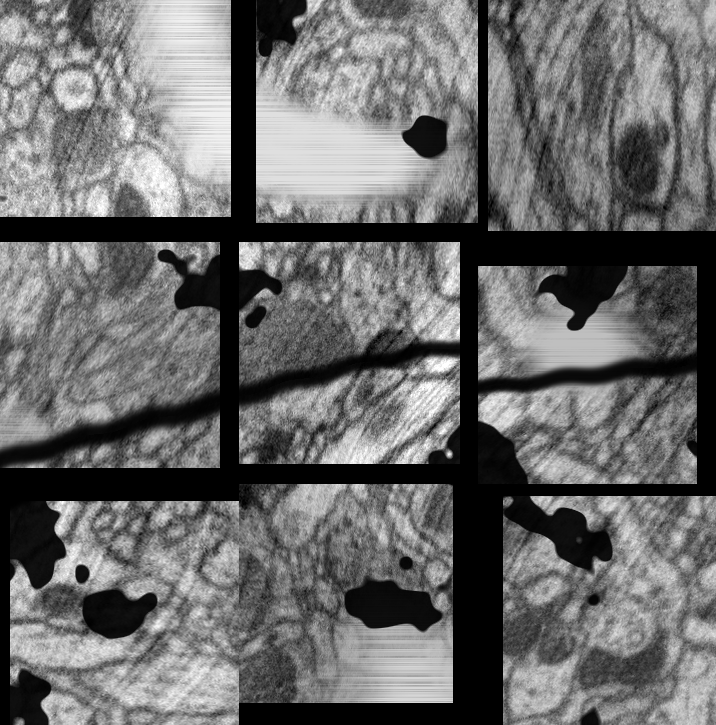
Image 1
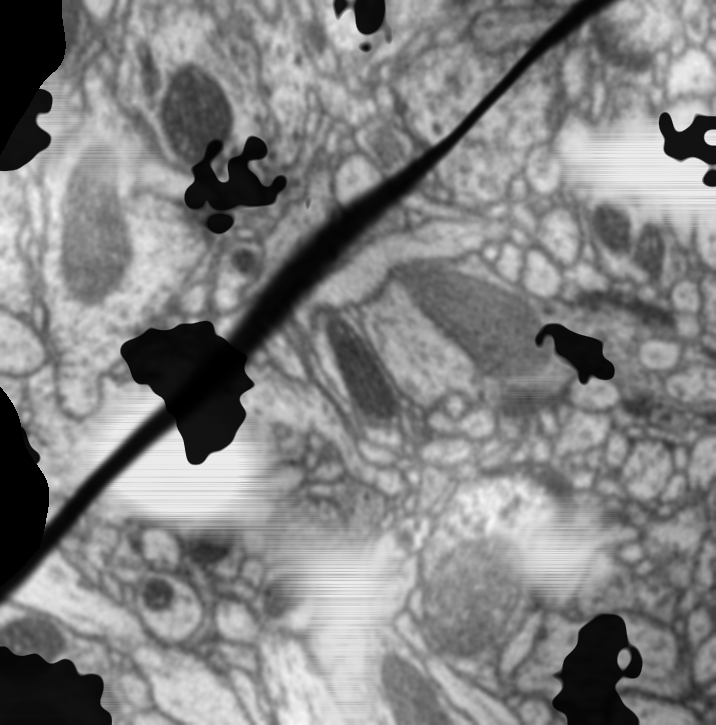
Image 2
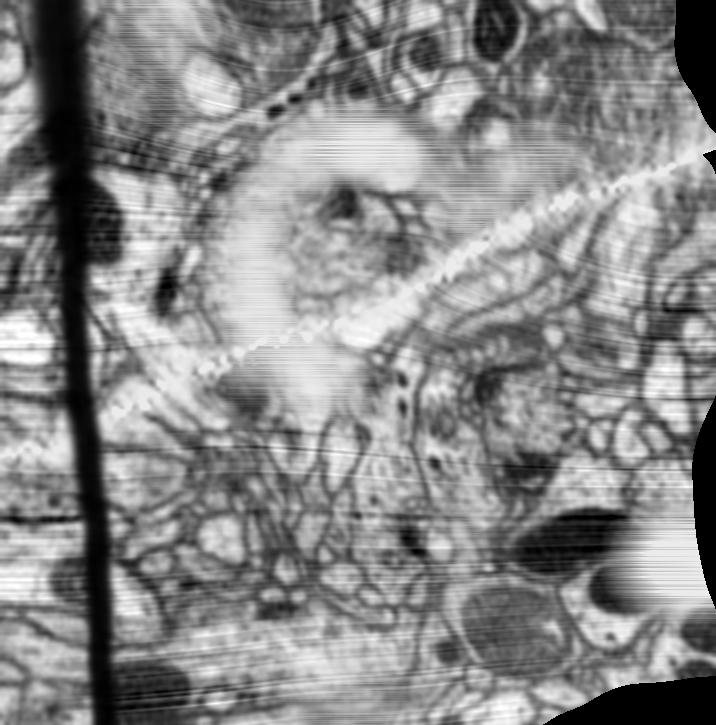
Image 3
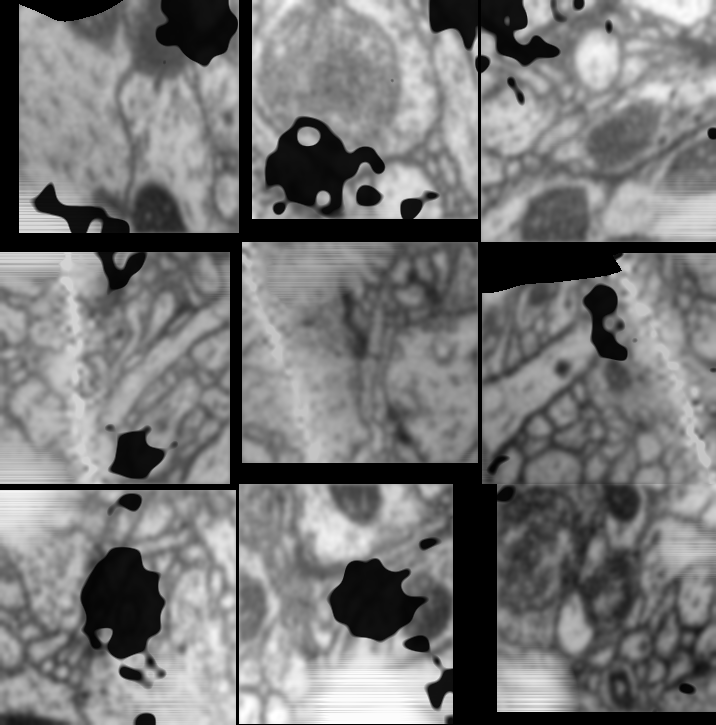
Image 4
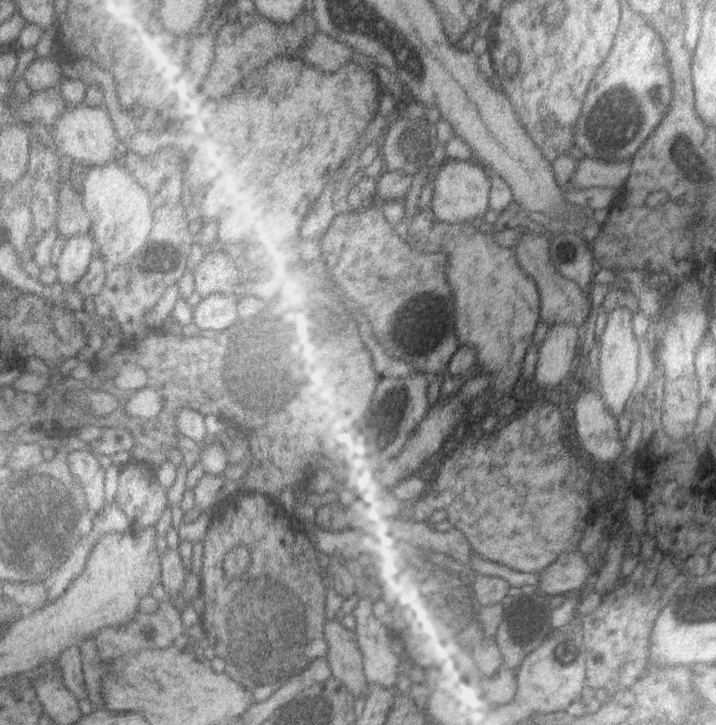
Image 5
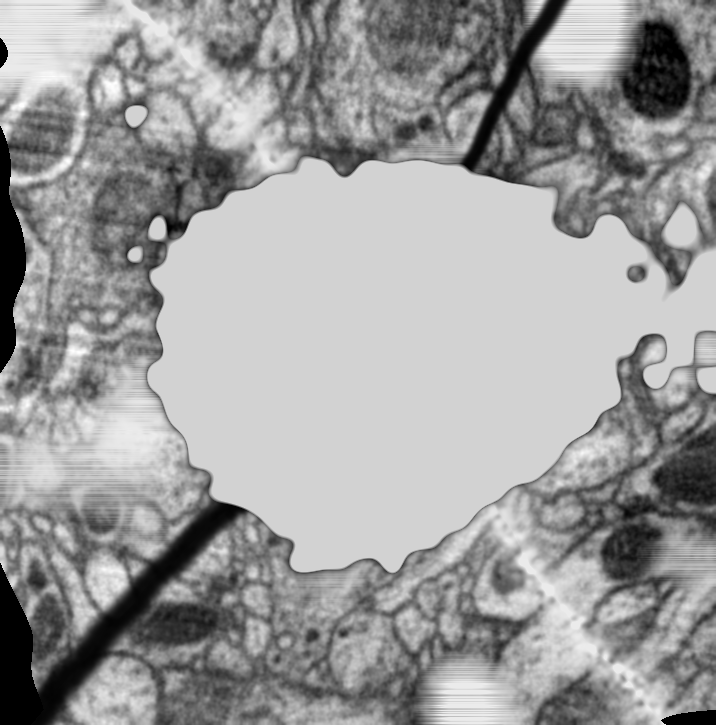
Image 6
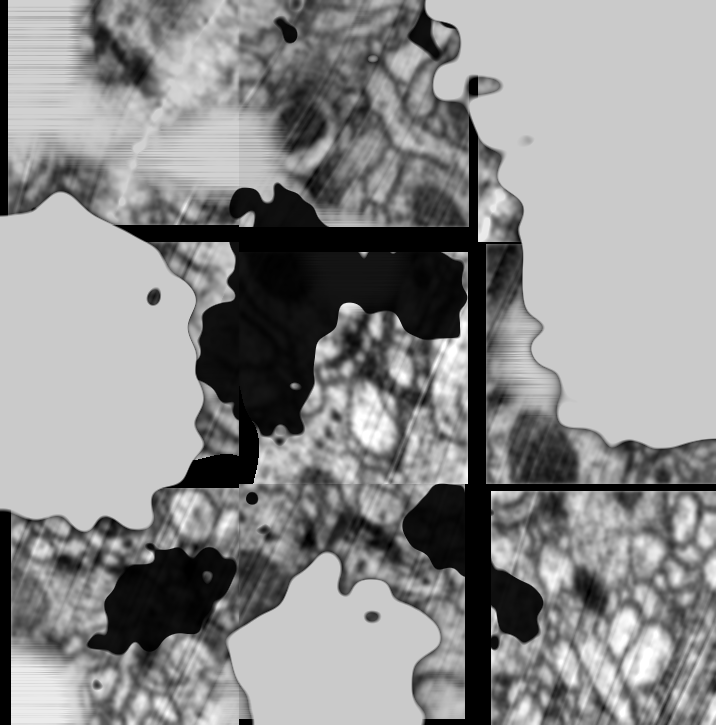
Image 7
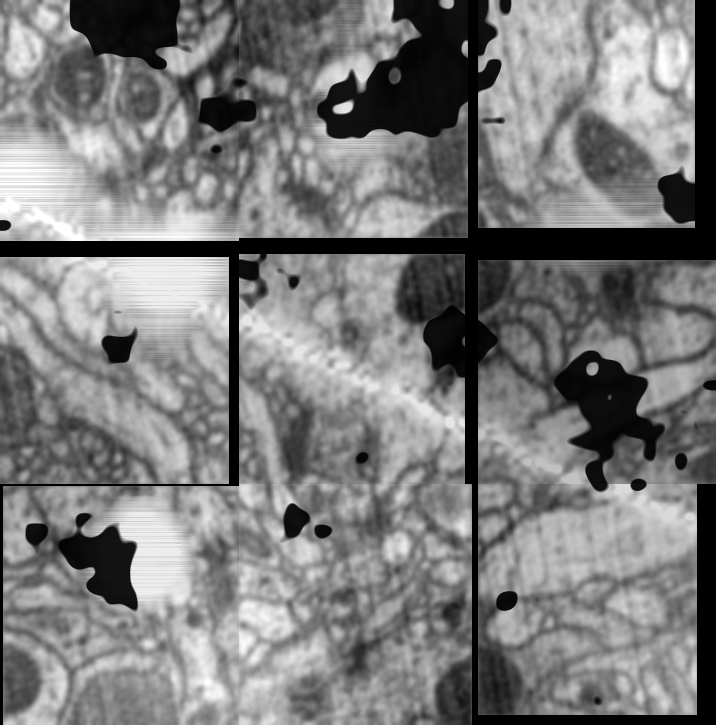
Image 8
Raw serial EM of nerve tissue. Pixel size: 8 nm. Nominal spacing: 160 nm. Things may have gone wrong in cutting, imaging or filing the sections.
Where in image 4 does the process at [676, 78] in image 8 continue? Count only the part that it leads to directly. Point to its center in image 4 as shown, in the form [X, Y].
[230, 189]

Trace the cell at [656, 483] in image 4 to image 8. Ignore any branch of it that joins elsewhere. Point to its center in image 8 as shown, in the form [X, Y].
[182, 58]

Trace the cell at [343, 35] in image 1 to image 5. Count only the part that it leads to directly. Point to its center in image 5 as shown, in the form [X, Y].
[265, 40]

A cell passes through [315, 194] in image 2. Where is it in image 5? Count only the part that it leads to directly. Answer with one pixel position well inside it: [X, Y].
[559, 300]

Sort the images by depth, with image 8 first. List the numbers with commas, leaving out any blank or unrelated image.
8, 3, 4, 6, 7, 2, 5, 1

